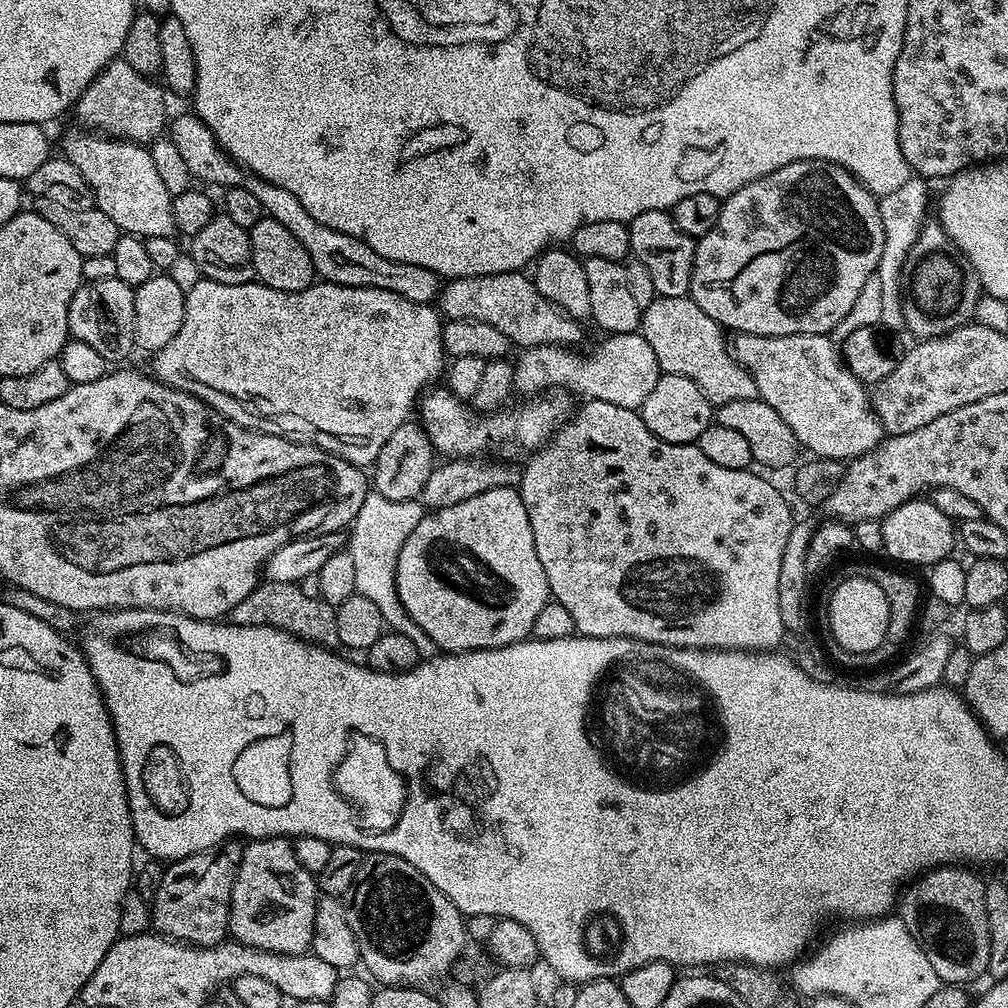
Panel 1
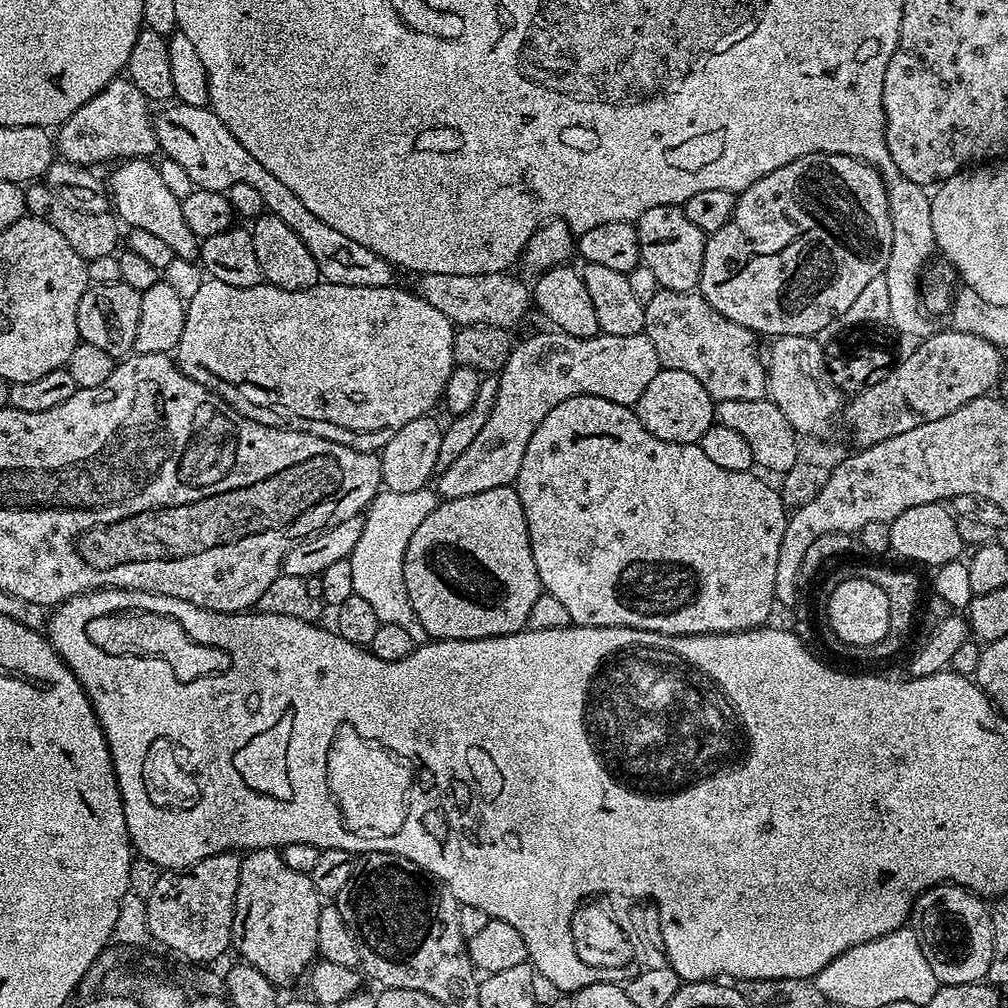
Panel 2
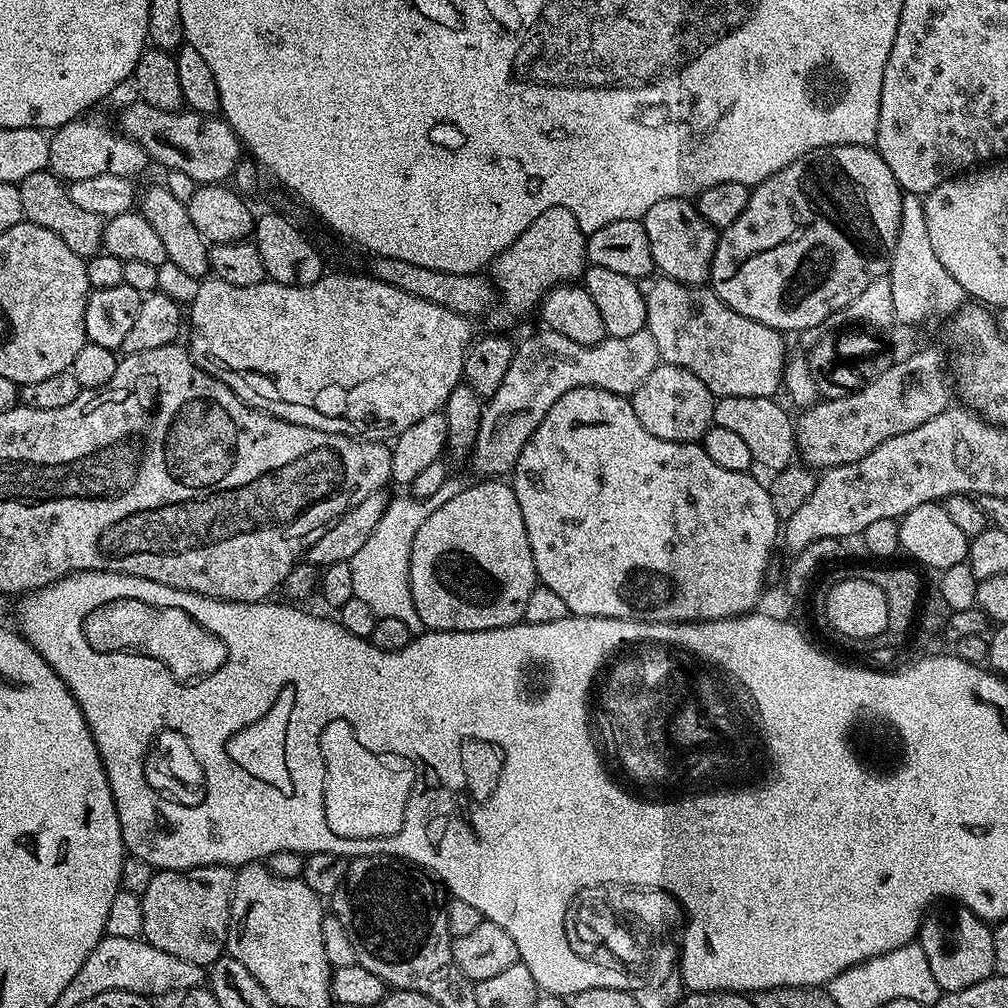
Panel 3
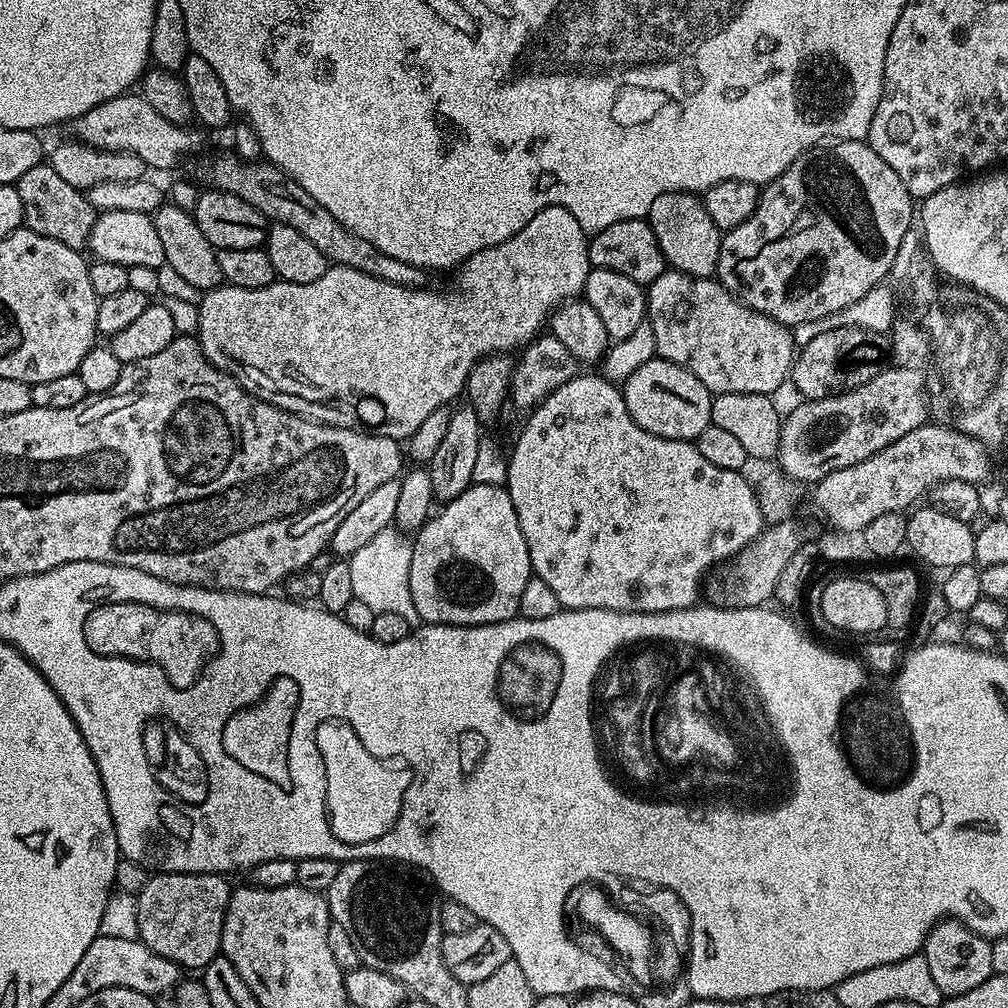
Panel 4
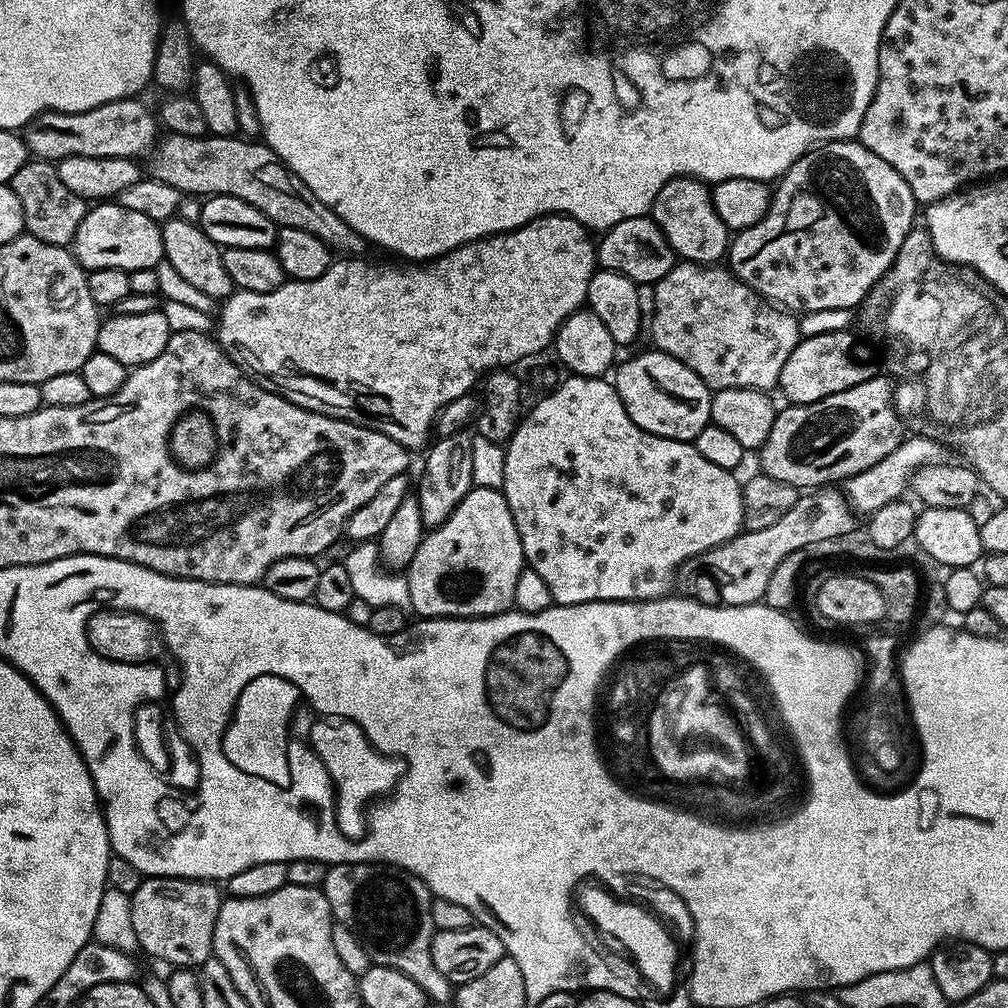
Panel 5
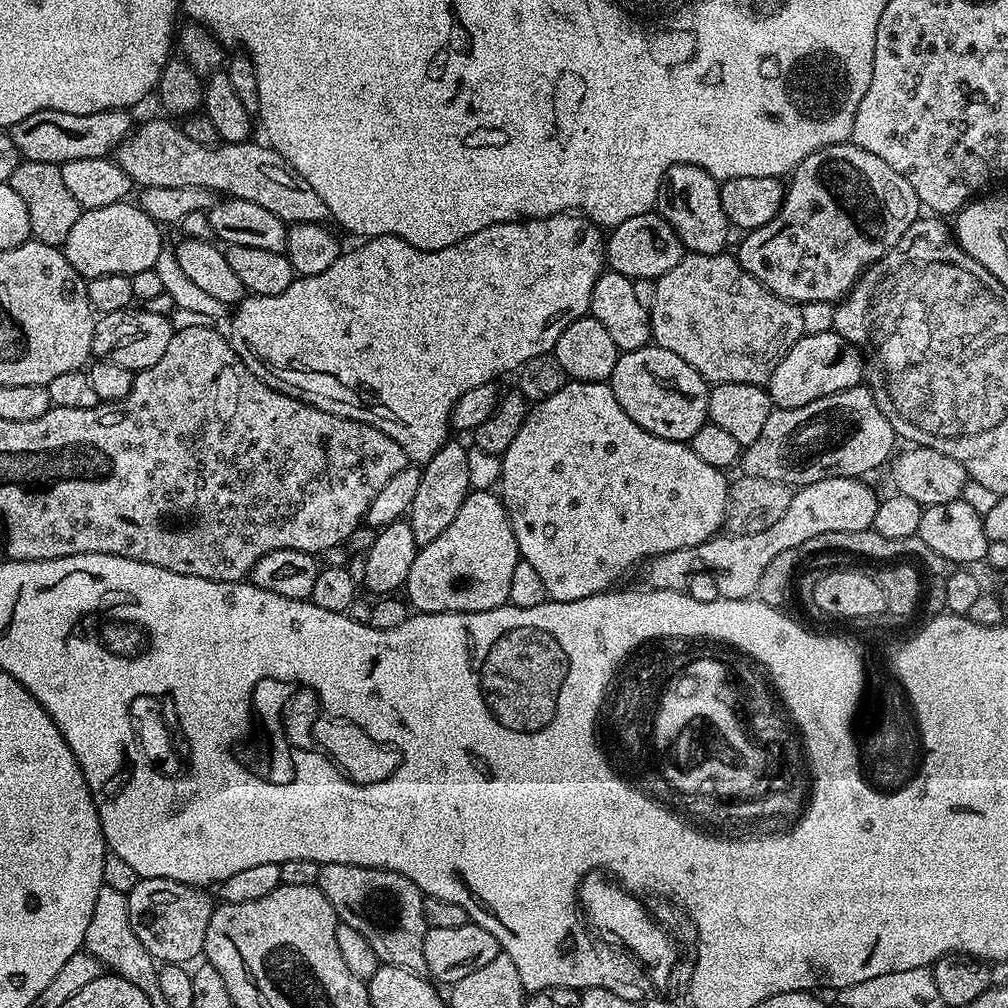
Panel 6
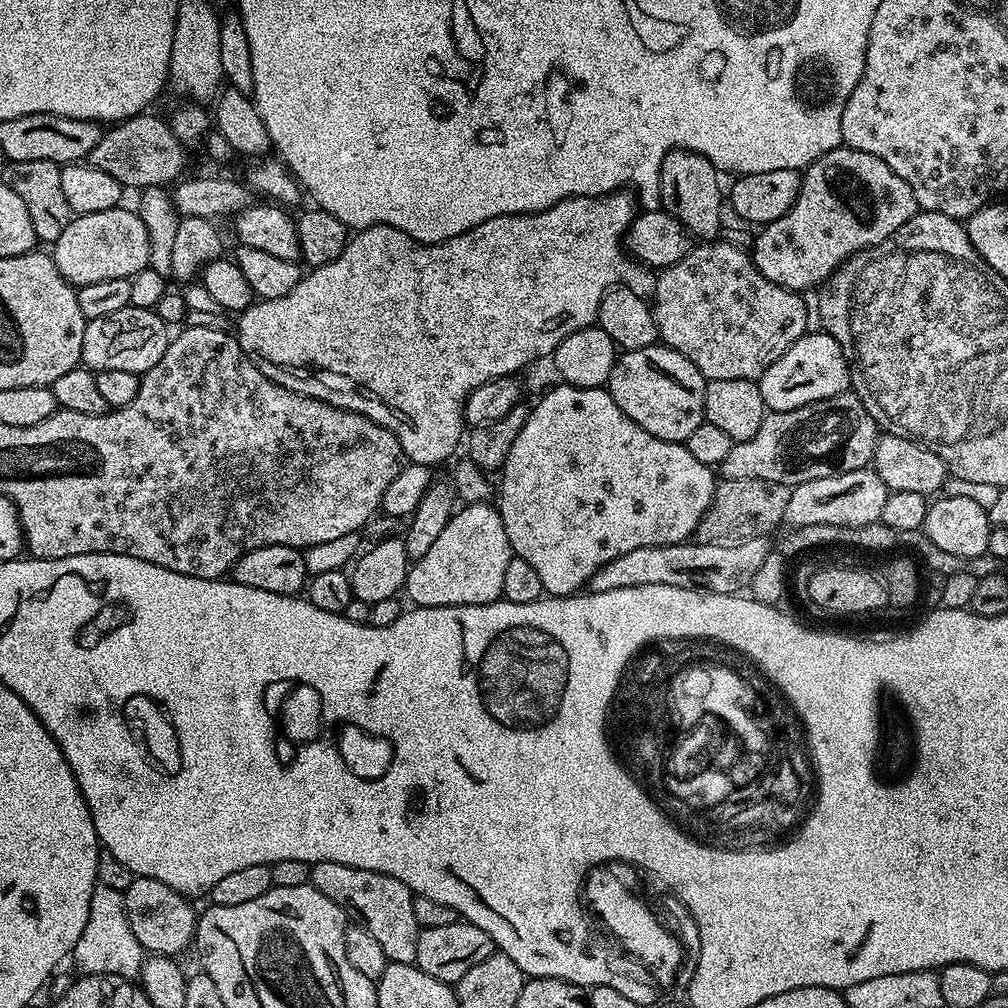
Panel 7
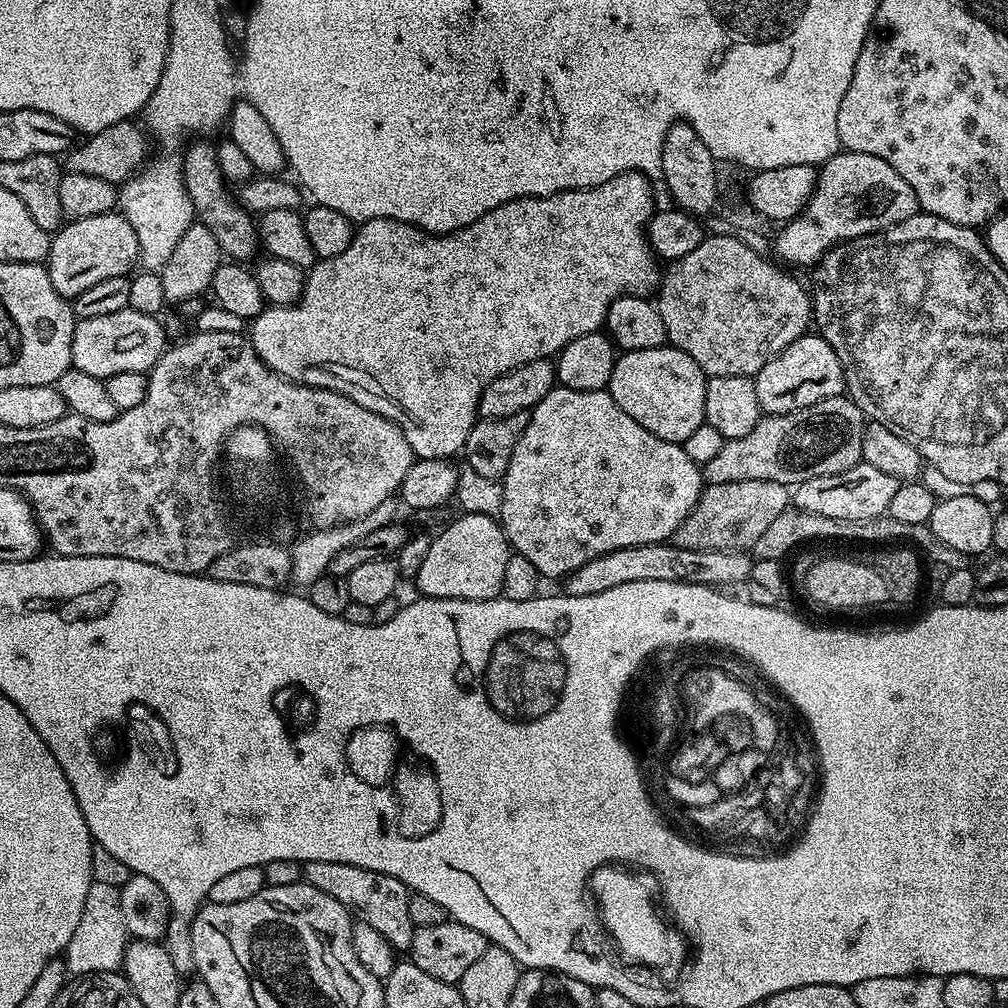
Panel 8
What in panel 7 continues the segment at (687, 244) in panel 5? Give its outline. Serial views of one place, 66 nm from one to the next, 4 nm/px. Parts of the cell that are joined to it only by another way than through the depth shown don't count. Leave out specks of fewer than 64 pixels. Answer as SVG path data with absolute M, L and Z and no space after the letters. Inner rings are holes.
M674 148L662 158L662 170L660 171L660 208L670 213L688 231L689 236L708 242L719 237L720 232L720 207L725 207L726 196L720 193L721 173L707 158L697 152L691 152L685 148Z

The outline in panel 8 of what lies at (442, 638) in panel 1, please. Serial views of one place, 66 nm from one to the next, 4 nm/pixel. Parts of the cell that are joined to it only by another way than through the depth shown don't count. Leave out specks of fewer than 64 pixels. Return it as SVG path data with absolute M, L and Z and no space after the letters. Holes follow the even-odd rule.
M468 513L458 515L453 524L448 524L440 533L432 536L430 550L422 561L422 570L414 578L420 587L419 595L430 598L458 598L459 600L494 600L502 593L502 578L510 555L510 545L499 519L486 514Z

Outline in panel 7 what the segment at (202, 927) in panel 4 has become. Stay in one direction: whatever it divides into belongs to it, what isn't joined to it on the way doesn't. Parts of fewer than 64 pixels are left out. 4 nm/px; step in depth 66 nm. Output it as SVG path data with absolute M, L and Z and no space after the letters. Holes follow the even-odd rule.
M136 876L123 894L126 902L126 918L130 918L130 930L134 930L134 938L138 938L145 953L176 958L179 957L179 952L184 952L187 948L189 951L196 934L198 919L197 909L192 909L193 901L189 897L149 876Z

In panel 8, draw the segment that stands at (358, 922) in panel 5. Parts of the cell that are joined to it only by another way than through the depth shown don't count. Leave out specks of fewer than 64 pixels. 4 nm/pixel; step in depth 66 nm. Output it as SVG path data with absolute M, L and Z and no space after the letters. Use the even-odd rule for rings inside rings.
M310 860L303 865L302 876L307 884L322 890L322 894L330 894L356 920L367 922L374 926L386 942L397 950L411 949L412 939L417 927L410 920L410 890L398 878L390 874L382 874L374 870L366 870L362 866L354 866L346 862L322 862L321 860Z

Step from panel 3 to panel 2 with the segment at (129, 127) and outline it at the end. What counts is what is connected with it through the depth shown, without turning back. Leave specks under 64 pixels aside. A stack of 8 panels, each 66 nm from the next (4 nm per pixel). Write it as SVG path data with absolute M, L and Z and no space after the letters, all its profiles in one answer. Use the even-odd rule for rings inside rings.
M172 102L167 105L165 112L156 112L152 117L152 129L156 135L156 147L167 159L178 162L190 174L193 185L202 190L214 190L215 192L227 193L234 182L250 182L258 194L262 194L262 202L265 209L271 215L282 218L298 238L310 250L314 257L314 263L320 271L320 279L326 284L337 284L338 286L370 286L371 288L393 287L392 280L398 275L397 269L386 258L374 254L366 246L354 242L354 238L346 238L346 234L338 234L334 226L326 226L322 218L310 214L306 206L285 186L218 118L210 107L199 108L198 106L186 106L179 102Z

